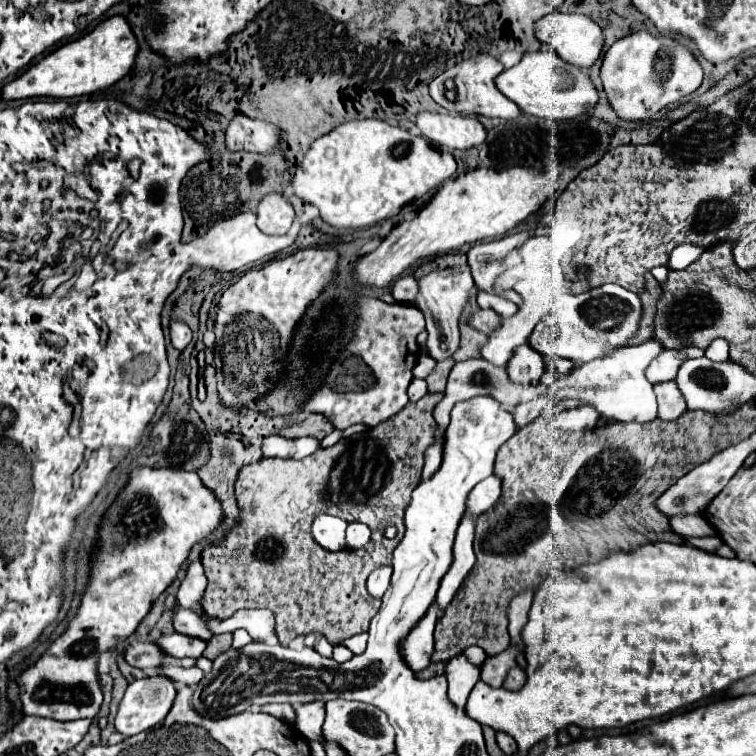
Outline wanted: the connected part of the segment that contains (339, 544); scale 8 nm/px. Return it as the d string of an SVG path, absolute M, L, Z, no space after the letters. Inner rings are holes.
M318 515L312 525L312 535L318 545L330 551L346 549L346 527L348 523L344 519L332 517L332 515Z

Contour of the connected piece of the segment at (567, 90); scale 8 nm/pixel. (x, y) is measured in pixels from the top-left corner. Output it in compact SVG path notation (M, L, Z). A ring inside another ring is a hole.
M544 45L536 53L526 53L518 65L502 71L496 77L496 87L524 113L546 119L574 119L588 113L598 103L598 91L594 89L590 77L580 67L562 61L550 45Z

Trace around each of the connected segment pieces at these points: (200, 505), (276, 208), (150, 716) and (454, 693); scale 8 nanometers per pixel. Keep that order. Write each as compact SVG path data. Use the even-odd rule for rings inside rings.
M136 467L130 473L128 483L112 501L108 511L104 511L98 525L98 539L90 553L88 587L82 593L80 607L70 619L66 631L32 663L26 671L16 677L20 687L20 701L24 715L50 717L56 721L92 719L98 715L102 705L102 691L96 675L98 655L112 649L118 641L126 641L150 611L152 601L174 581L180 565L186 561L192 545L212 533L222 521L222 505L216 495L202 485L196 473L176 471L176 469L154 469Z
M268 193L262 197L258 209L258 229L266 235L284 235L288 233L292 221L294 221L294 207L292 203L278 193Z
M144 677L130 683L114 719L116 733L132 737L162 723L174 697L174 681L166 677Z
M458 655L446 663L444 675L448 677L448 697L456 707L464 707L464 699L480 677L480 667L472 665L464 655Z

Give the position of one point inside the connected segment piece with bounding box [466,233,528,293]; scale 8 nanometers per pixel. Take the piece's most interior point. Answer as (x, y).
(485, 259)

